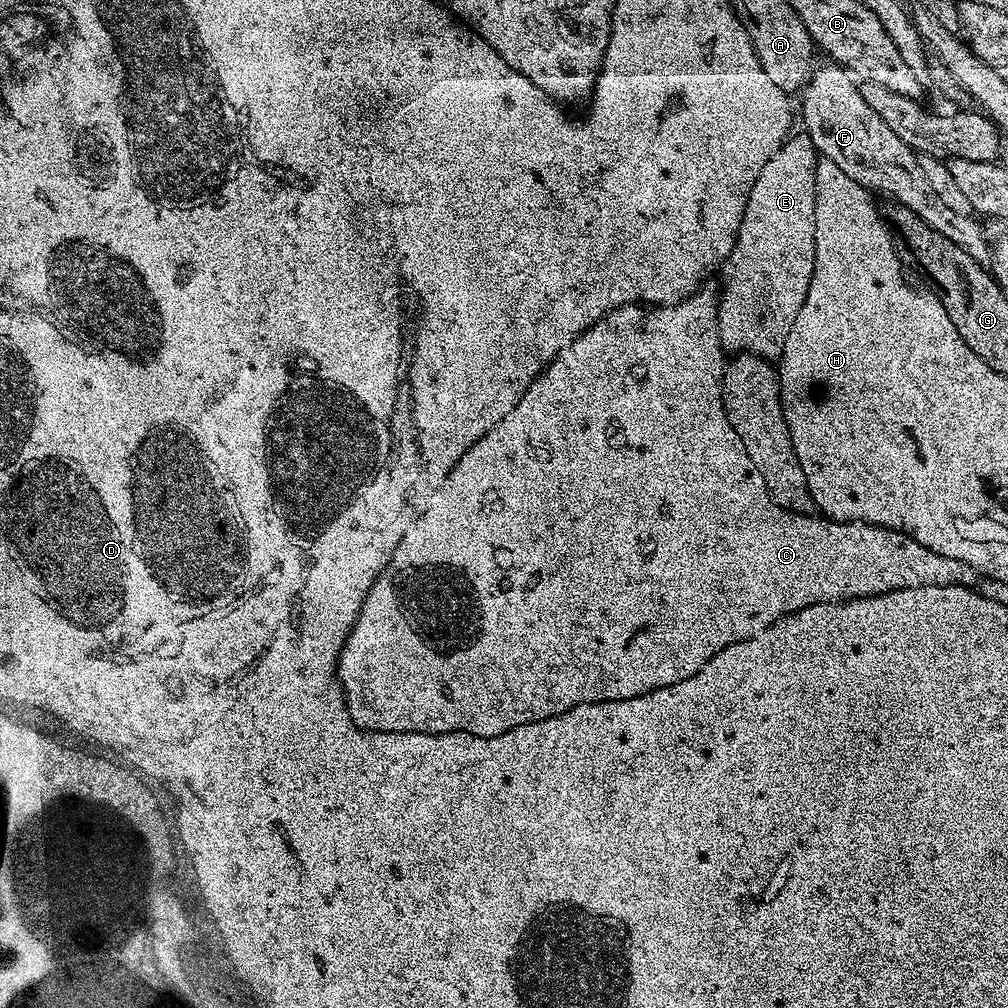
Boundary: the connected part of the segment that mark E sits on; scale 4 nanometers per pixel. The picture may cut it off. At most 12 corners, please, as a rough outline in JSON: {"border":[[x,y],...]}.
{"border":[[789,135],[722,265],[715,335],[775,361],[806,302],[818,153]]}

